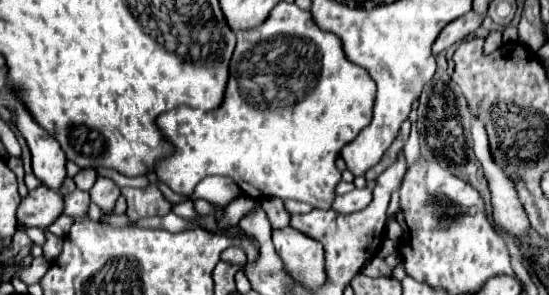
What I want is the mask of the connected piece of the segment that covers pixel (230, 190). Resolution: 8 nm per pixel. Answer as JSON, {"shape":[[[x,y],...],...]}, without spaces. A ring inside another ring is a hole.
{"shape":[[[210,176],[204,178],[193,194],[190,196],[192,201],[205,199],[219,207],[226,207],[236,197],[240,195],[240,188],[230,178],[222,176]]]}

